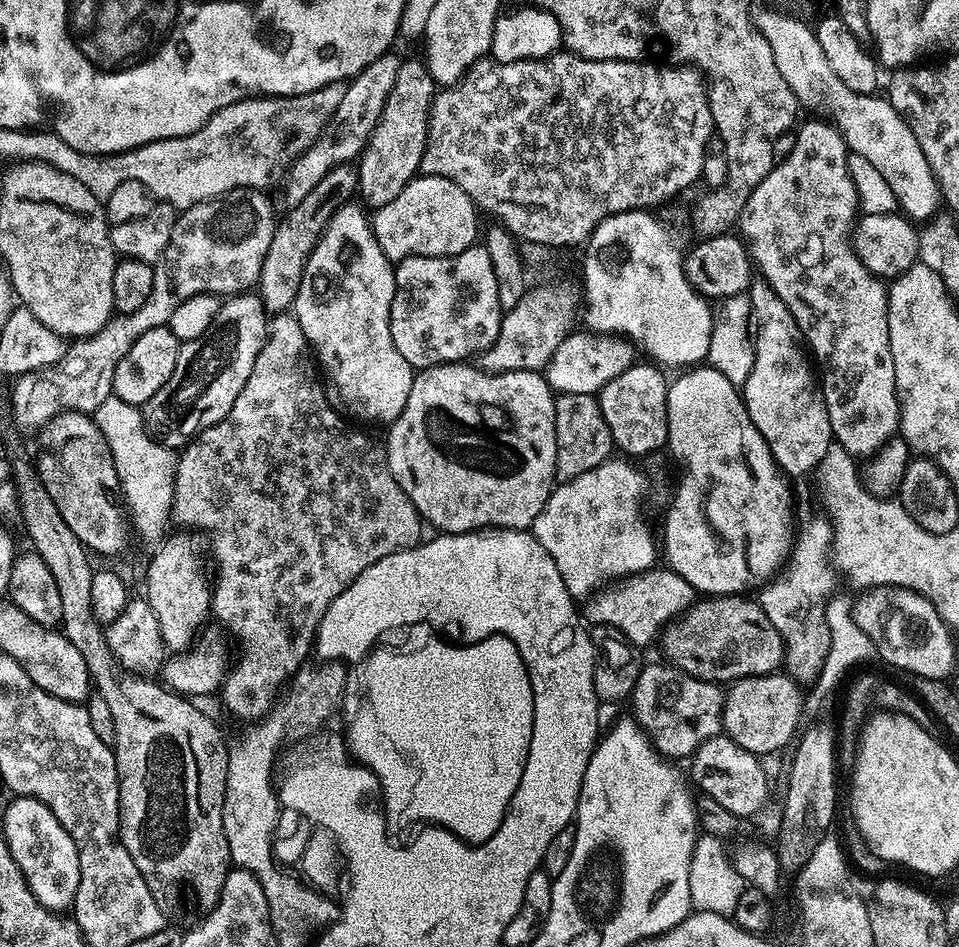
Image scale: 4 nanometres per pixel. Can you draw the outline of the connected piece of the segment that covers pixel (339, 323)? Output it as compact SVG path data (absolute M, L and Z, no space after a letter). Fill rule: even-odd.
M354 203L341 204L318 238L301 276L294 314L298 318L298 326L302 326L302 334L306 334L315 359L323 365L322 372L327 383L332 383L344 395L339 407L349 417L357 416L352 417L357 421L373 420L376 424L388 426L400 417L406 406L406 398L410 398L414 369L408 365L406 358L402 358L402 354L398 354L390 334L390 306L394 302L396 269L393 261L386 258L382 246L378 246L372 221L367 215L364 217L365 209L359 203Z

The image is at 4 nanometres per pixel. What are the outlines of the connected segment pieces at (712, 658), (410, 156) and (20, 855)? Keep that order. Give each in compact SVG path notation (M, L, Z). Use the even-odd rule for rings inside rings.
M744 594L734 596L714 596L700 598L693 603L692 607L679 617L675 622L668 625L662 636L664 652L669 656L675 667L681 672L687 672L690 676L696 676L699 680L711 680L721 682L735 682L743 680L746 676L766 676L777 671L776 668L785 663L784 639L774 630L774 622L766 618L766 614L760 608L755 599L747 600Z
M401 59L393 89L386 98L385 109L370 134L368 145L358 157L358 196L369 209L375 210L386 206L386 202L394 202L404 187L416 179L422 154L426 150L428 119L432 114L432 100L437 91L438 85L423 59Z
M13 795L11 799L4 812L2 838L8 843L10 854L14 862L18 862L34 898L50 911L63 913L76 903L80 881L78 846L74 846L74 838L66 834L66 826L54 818L50 806L33 796Z

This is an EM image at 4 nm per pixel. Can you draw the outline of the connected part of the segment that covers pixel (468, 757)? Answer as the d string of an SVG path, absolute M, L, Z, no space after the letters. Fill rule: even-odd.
M420 636L413 648L373 647L376 656L372 656L360 671L356 671L348 686L348 719L351 720L352 748L356 749L360 757L364 757L364 760L372 764L370 771L375 774L379 787L389 798L388 808L396 814L397 828L405 828L409 821L418 818L443 820L444 823L456 828L457 832L461 832L461 838L467 844L481 844L489 840L504 821L510 798L513 797L514 790L521 781L528 750L532 745L535 711L532 681L524 660L516 649L516 644L506 636L486 636L482 640L468 642L463 646L457 646L444 638L436 639L440 640L427 640L426 637Z

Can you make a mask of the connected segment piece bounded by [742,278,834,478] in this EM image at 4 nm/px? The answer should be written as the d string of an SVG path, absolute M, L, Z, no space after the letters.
M763 278L753 279L746 295L750 302L748 326L754 362L750 378L742 385L742 395L750 422L754 422L758 434L770 446L776 467L785 477L815 473L834 442L824 393L818 387L813 365L798 339L798 329L790 310L786 310L786 302L774 294Z

